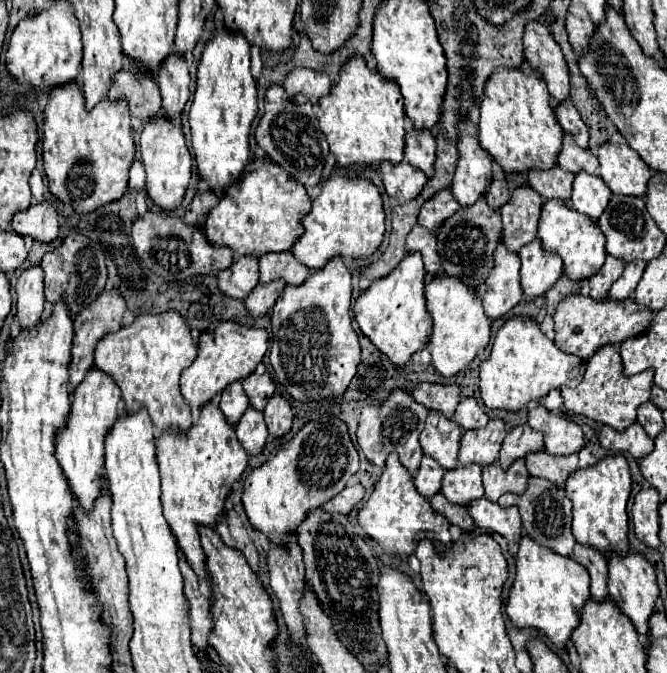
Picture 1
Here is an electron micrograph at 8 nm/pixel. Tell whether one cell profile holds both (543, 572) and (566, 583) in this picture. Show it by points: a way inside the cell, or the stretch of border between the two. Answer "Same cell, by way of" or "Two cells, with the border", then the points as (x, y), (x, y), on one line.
Same cell, by way of (566, 582)

